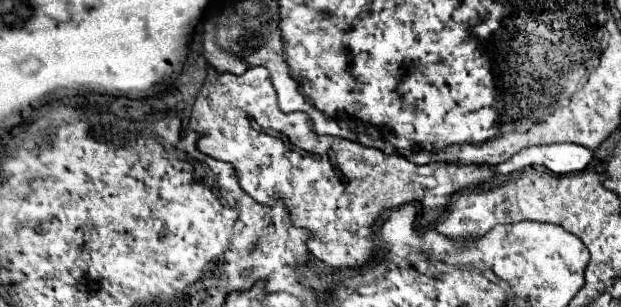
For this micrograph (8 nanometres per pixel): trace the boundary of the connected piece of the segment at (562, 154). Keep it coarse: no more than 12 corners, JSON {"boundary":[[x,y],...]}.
{"boundary":[[573,143],[529,147],[495,165],[497,175],[543,165],[563,175],[583,171],[593,151]]}

